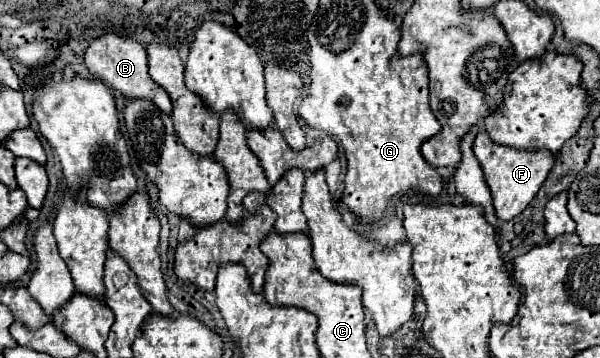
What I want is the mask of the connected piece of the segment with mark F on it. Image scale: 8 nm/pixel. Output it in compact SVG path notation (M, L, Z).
M480 129L480 133L476 135L472 149L484 169L484 177L490 187L492 199L494 199L496 217L502 221L510 221L524 211L524 207L534 199L534 195L542 187L542 183L546 181L546 175L550 173L550 169L554 165L552 153L548 153L544 149L542 151L518 151L518 149L508 149L508 147L496 145L490 141L490 137L484 129Z

